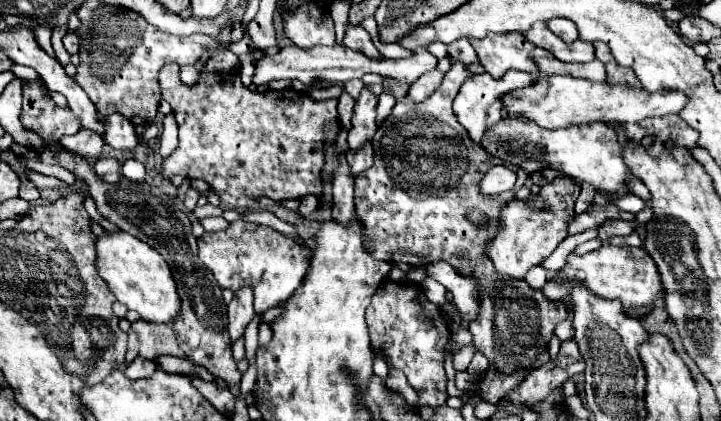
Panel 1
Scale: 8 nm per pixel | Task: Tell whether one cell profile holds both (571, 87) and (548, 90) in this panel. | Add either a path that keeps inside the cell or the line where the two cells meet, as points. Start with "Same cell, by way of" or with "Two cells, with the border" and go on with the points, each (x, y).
Same cell, by way of (559, 86)

